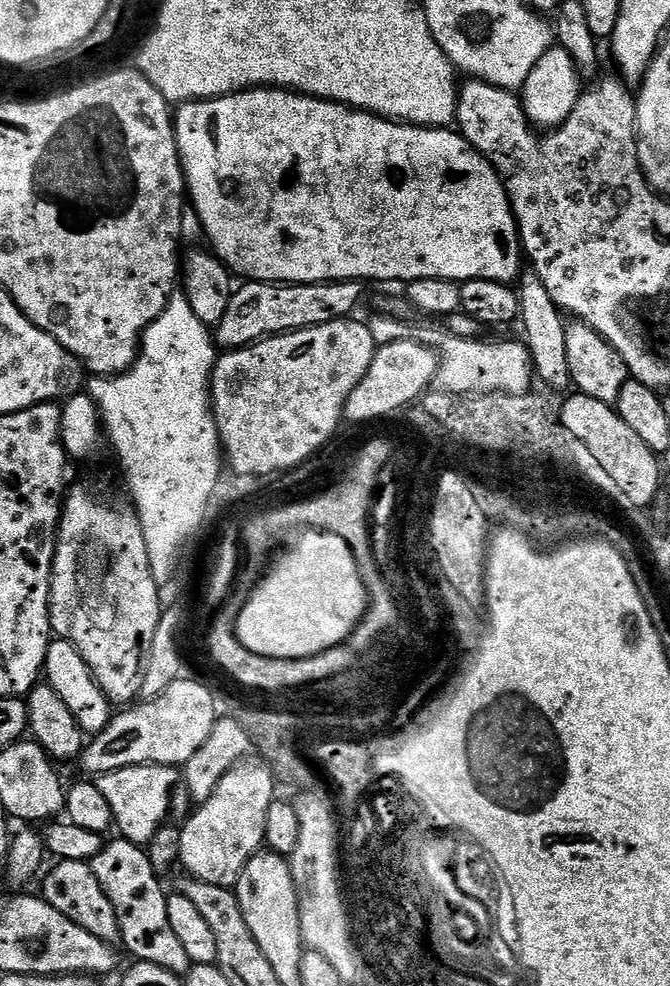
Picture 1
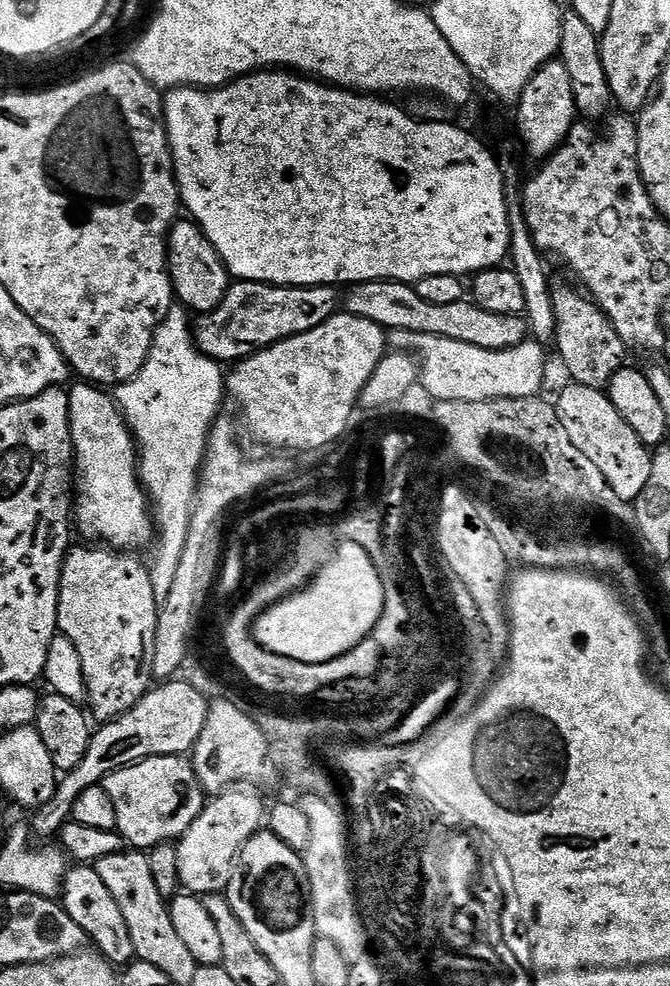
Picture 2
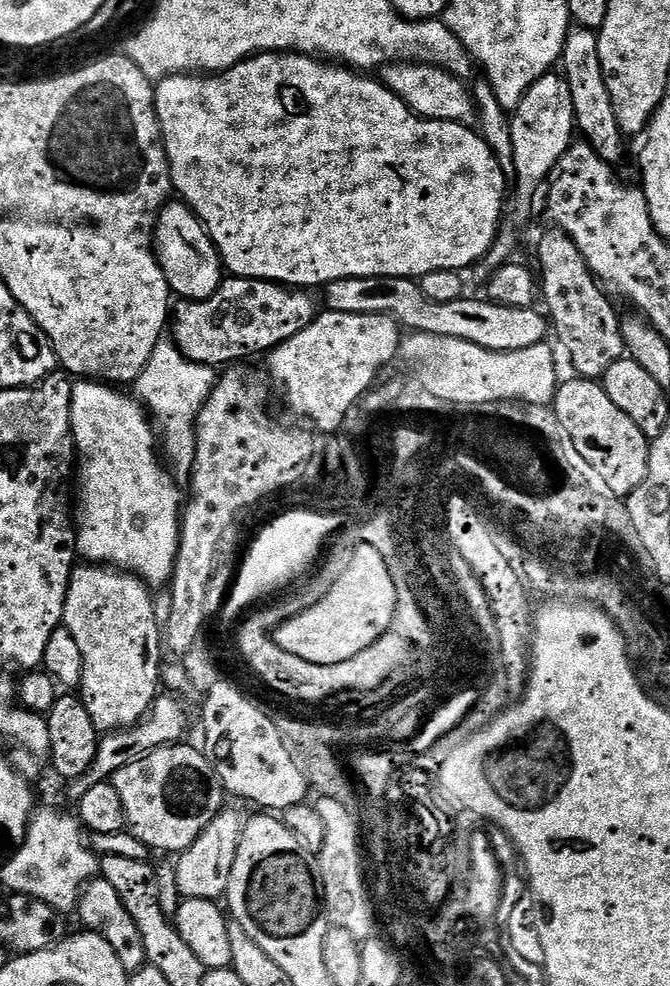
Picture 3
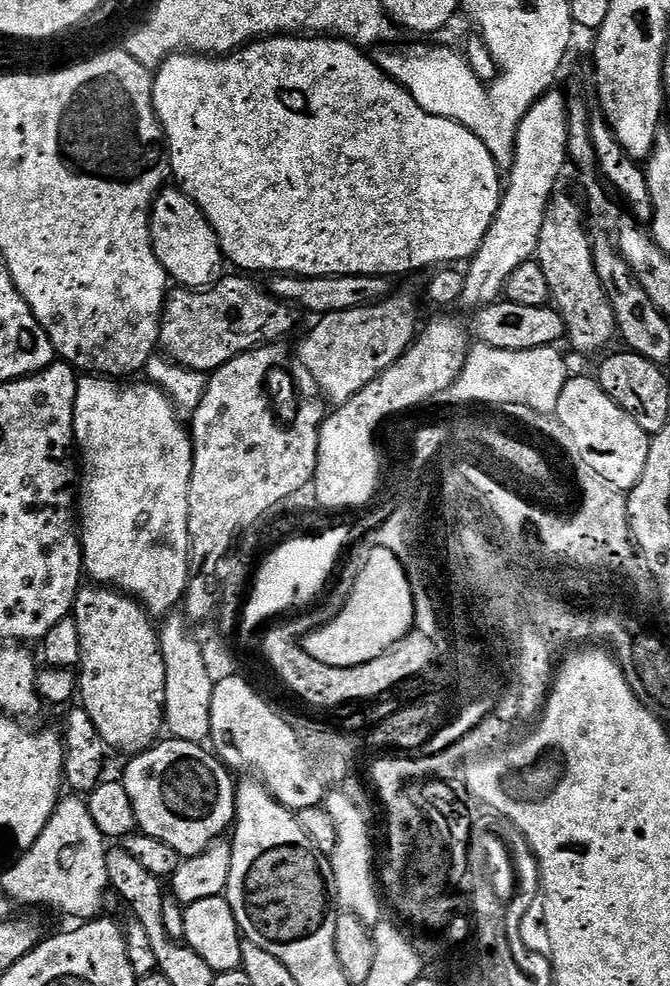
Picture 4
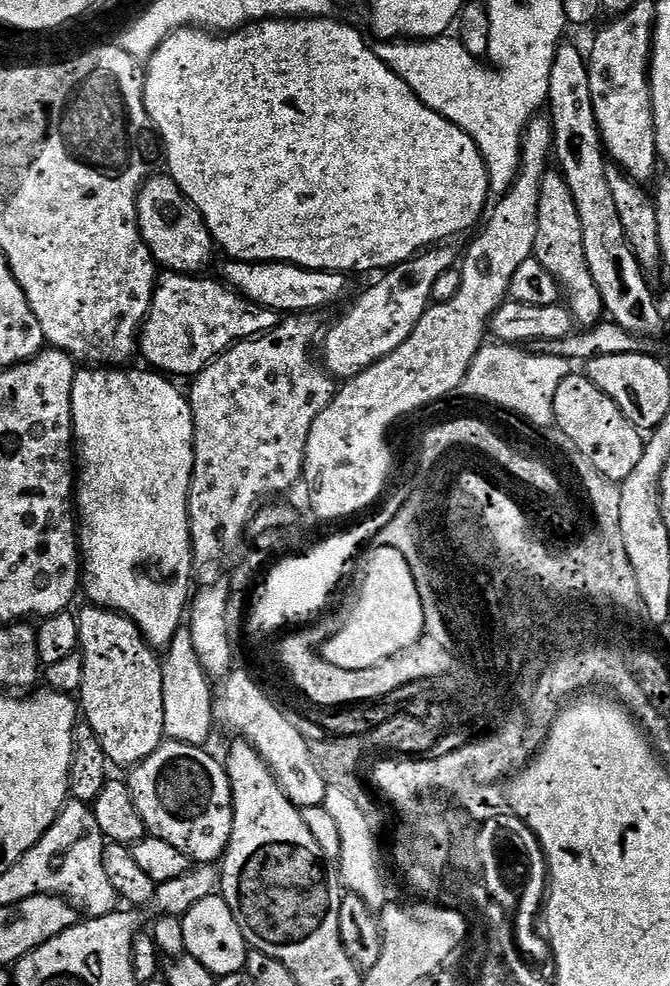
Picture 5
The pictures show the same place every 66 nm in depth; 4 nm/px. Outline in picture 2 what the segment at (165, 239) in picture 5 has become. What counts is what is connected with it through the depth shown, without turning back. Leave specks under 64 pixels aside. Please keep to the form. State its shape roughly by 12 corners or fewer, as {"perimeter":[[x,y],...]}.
{"perimeter":[[191,218],[168,231],[175,299],[213,312],[230,273]]}

